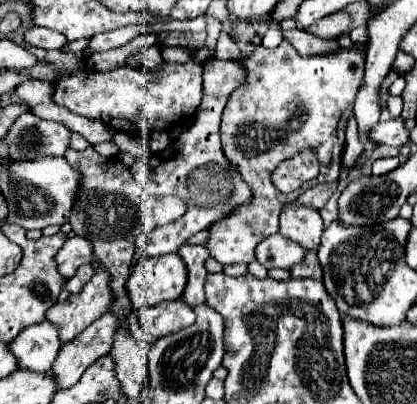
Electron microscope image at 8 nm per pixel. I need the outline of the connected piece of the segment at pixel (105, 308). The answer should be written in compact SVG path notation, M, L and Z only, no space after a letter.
M103 266L95 268L95 276L87 282L87 286L67 298L63 304L53 304L47 310L47 320L57 324L59 338L63 342L73 340L79 332L83 332L95 318L109 312L115 296L111 292L111 274Z

